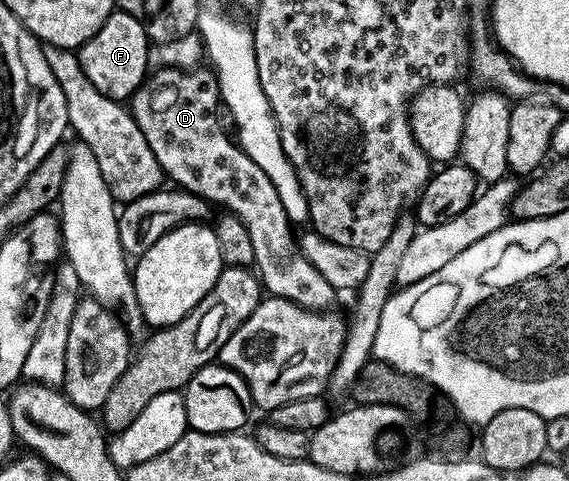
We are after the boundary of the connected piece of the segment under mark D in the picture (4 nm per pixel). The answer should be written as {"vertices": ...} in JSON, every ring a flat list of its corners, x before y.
{"vertices":[[198,66,188,70,183,68,156,69,131,97,131,111,135,122,139,126,139,130,143,130,143,138,147,138,147,146,151,146,151,150,155,154,159,166,165,171,166,177,176,187,184,188,186,192,193,192,197,196,202,196,205,200,209,201,210,205,217,207,218,204,221,210,226,210,228,213,237,216,239,222,243,222,243,226,247,226,247,234,251,234,251,247,255,250,253,264,255,265,255,271,260,279,262,289,270,296,278,296,284,300,290,300,299,306,311,309,313,312,323,312,332,309,334,307,333,303,336,302,337,296,339,296,338,289,333,288,331,282,327,282,327,278,323,278,323,274,319,274,319,270,315,270,315,266,311,266,311,262,307,262,307,258,303,258,298,241,295,239,295,232,293,236,293,231,295,231,294,225,287,218,287,210,283,210,283,202,279,202,279,194,276,193,275,186,271,186,271,180,267,178,267,174,263,174,263,170,259,170,259,166,255,166,255,162,251,162,251,158,247,158,245,151,235,143,234,137,230,133,228,136,221,129,221,124,217,121,217,108,219,112,221,107,221,91,217,85,217,75,205,66]]}

